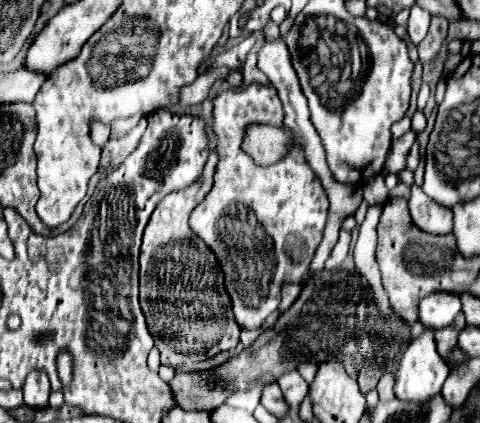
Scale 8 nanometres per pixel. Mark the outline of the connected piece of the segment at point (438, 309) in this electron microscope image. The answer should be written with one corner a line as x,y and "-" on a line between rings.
448,291
428,293
418,305
420,321
424,323
424,327
430,327
430,329
442,329
450,325
454,317
460,313
460,309
462,305
458,295

